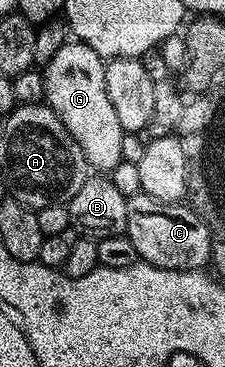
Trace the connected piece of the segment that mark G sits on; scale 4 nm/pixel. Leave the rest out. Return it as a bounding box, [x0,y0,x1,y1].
[43,39,126,171]

